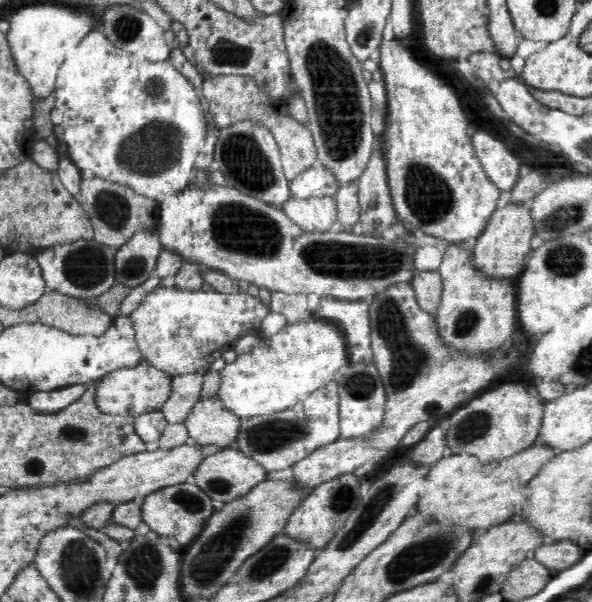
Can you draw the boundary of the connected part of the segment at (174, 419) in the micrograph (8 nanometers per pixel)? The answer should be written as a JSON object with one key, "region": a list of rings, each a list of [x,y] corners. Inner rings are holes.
{"region":[[[188,373],[171,378],[171,395],[163,406],[168,424],[183,423],[192,412],[201,397],[202,376],[203,373]]]}

